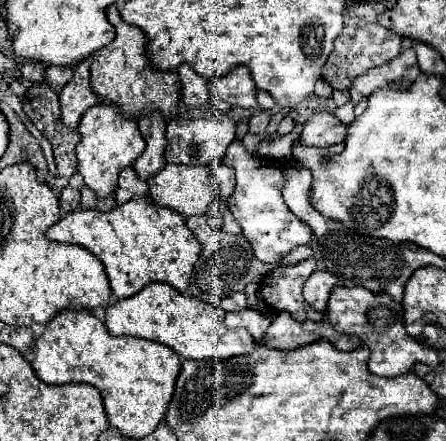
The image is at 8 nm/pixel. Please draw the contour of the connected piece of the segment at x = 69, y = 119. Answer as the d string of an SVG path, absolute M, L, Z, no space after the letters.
M84 60L76 66L72 80L60 90L60 116L68 128L78 128L82 114L100 104L102 100L90 88L90 62Z

